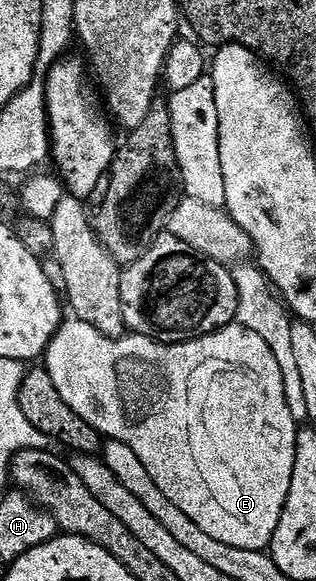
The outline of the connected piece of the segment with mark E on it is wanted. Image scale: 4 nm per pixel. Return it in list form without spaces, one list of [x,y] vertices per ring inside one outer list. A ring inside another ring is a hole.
[[[70,317],[62,321],[45,350],[43,368],[51,376],[59,396],[63,396],[67,405],[79,412],[79,416],[83,416],[83,420],[87,420],[87,424],[91,424],[91,428],[98,430],[106,439],[127,444],[127,448],[131,448],[131,452],[143,460],[143,468],[151,472],[151,480],[159,484],[163,496],[167,496],[171,504],[179,507],[179,512],[191,516],[191,520],[195,520],[195,524],[199,524],[199,528],[203,528],[211,540],[219,540],[219,544],[231,544],[231,548],[244,550],[265,552],[270,549],[275,528],[279,528],[279,520],[285,511],[287,492],[291,488],[299,424],[291,416],[291,408],[287,408],[285,377],[279,360],[275,360],[275,352],[267,348],[267,340],[263,340],[263,336],[234,324],[224,326],[213,334],[204,334],[202,338],[191,338],[188,342],[174,341],[172,344],[132,332],[126,333],[124,338],[108,338],[99,332],[99,328],[91,328],[91,324],[83,324],[83,320]]]

